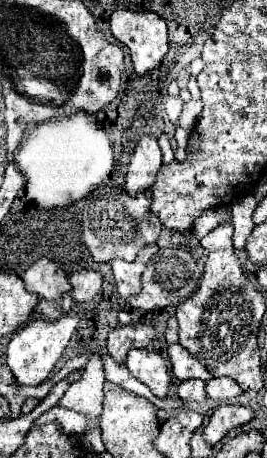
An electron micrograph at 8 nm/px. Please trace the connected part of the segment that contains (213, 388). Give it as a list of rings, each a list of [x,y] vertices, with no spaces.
[[[213,377],[207,381],[207,397],[215,399],[215,401],[227,403],[241,393],[243,393],[243,389],[229,377],[217,377],[217,379]]]

